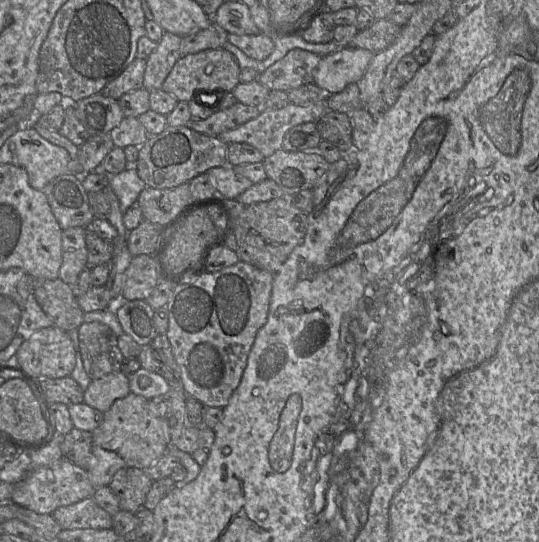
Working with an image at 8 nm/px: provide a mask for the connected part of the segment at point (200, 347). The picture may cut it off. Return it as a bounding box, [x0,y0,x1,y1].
[166,261,274,408]

